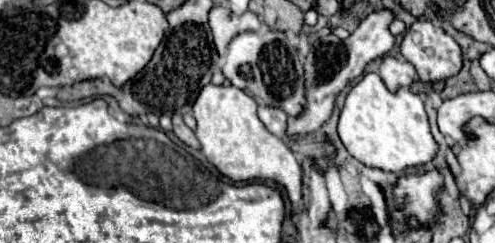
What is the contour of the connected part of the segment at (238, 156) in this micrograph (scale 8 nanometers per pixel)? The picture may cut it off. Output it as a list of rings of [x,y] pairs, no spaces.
[[[207,85],[199,93],[193,113],[197,119],[195,135],[201,143],[201,153],[205,159],[224,177],[234,183],[250,181],[273,181],[285,187],[287,197],[291,201],[291,215],[301,211],[301,177],[303,171],[299,167],[293,151],[275,135],[271,135],[265,125],[257,117],[257,103],[245,91],[237,87],[215,87]]]

